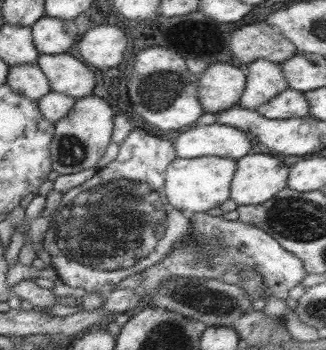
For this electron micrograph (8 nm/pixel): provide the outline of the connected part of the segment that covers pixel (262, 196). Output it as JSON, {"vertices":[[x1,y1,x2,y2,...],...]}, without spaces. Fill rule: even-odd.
{"vertices":[[252,151,237,160,230,198,238,205,261,205,288,187,289,174,289,163]]}

